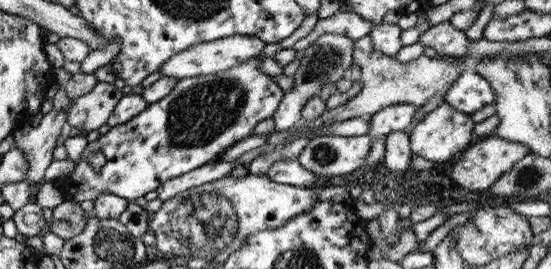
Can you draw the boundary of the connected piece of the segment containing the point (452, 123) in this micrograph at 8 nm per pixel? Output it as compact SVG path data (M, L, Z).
M442 103L432 111L428 112L418 121L409 135L409 150L412 154L434 162L446 162L454 154L460 152L471 140L473 140L473 122L469 115L450 108Z

